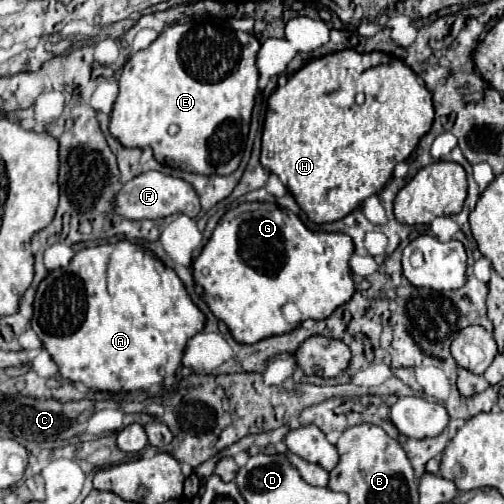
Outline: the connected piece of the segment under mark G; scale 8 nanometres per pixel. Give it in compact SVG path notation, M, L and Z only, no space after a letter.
M255 201L241 203L221 217L211 239L193 261L191 271L195 285L203 287L201 299L209 305L217 319L225 321L231 335L239 343L257 343L265 337L283 335L293 329L281 311L285 303L295 303L303 319L325 319L339 305L347 303L355 291L349 271L351 253L353 241L349 235L311 231L295 213L281 209L277 203Z

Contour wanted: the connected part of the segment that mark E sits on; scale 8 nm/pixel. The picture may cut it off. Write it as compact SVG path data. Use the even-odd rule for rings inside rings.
M209 17L165 27L147 49L133 53L125 63L119 75L119 97L111 113L111 135L117 137L123 147L151 147L153 153L157 153L155 159L165 165L169 163L169 167L201 175L233 173L243 157L257 93L257 51L259 41L255 35L235 31L227 23ZM171 123L179 125L179 133L173 137L167 133Z

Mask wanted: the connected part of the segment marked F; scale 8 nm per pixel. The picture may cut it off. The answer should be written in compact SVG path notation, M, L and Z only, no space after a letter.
M147 171L147 173L133 177L131 181L127 181L121 187L121 191L113 197L111 203L113 203L113 209L117 215L121 215L125 219L133 219L133 221L137 221L137 219L159 219L159 217L167 217L173 213L185 213L189 217L197 217L197 213L201 211L199 197L187 181L159 173L159 171Z

